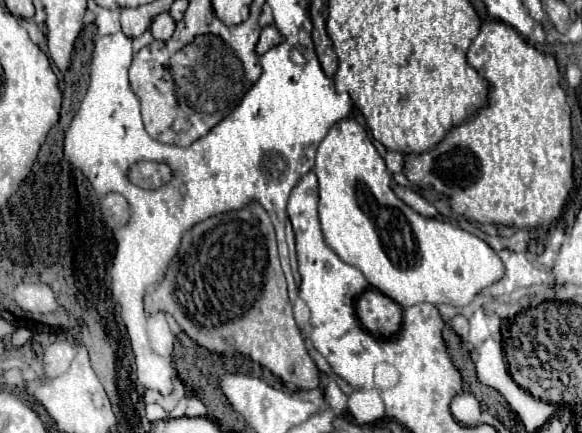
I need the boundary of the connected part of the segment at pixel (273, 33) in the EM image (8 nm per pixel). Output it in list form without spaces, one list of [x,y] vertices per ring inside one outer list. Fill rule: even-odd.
[[[265,26],[261,32],[261,38],[259,38],[259,44],[257,44],[257,54],[261,56],[263,52],[271,50],[273,46],[277,46],[281,42],[283,42],[283,36],[279,36],[279,30],[275,26]]]

